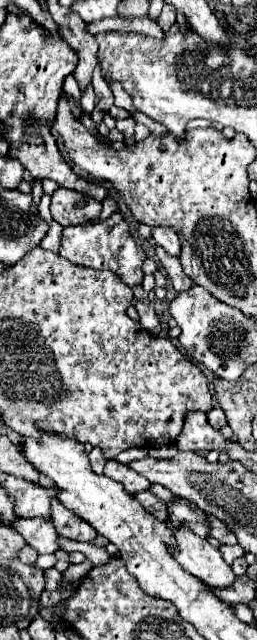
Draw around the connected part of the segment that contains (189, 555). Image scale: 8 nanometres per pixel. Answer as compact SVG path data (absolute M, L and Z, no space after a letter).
M187 525L171 527L171 531L175 539L175 549L171 553L187 573L219 589L229 587L235 581L235 573L223 561L217 547L195 535Z

